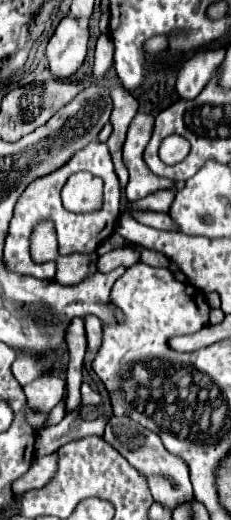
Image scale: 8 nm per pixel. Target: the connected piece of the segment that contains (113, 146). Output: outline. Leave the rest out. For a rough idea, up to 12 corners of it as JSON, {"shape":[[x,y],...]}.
{"shape":[[115,68],[107,72],[111,90],[113,134],[107,140],[121,188],[127,168],[121,148],[137,114],[137,100],[123,90]]}

